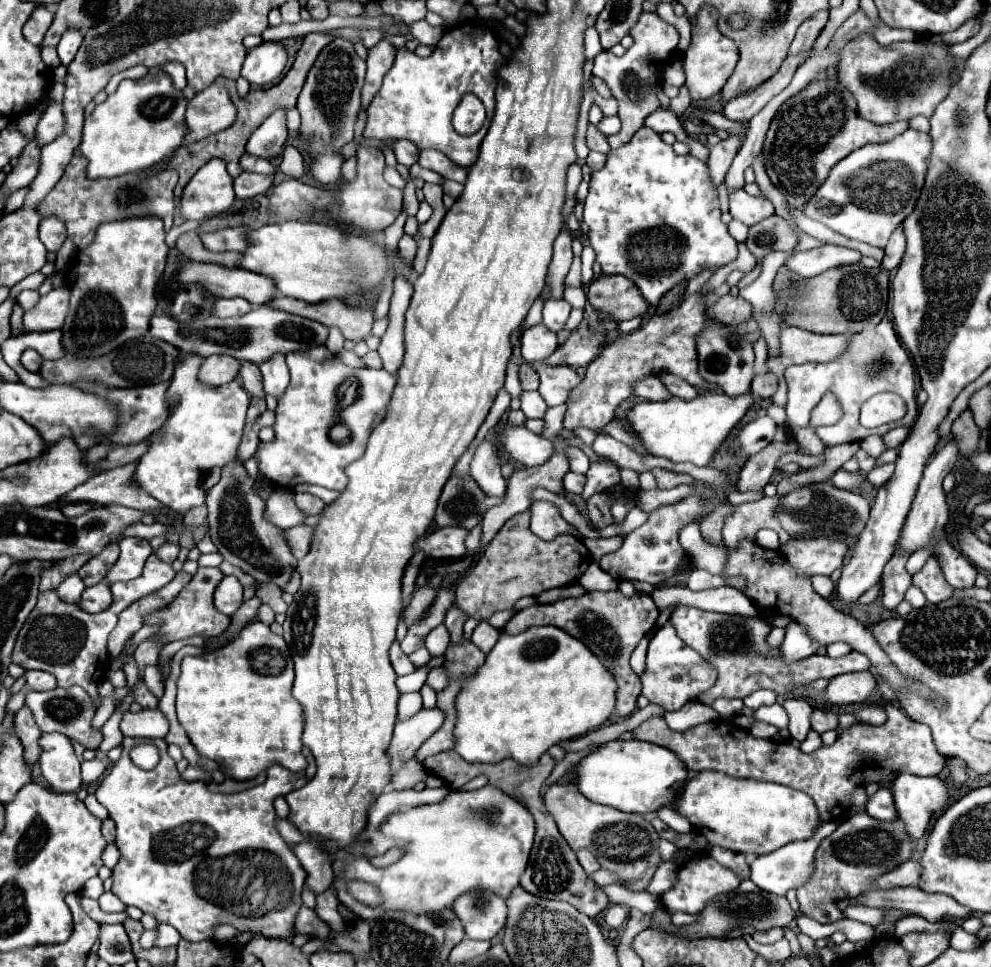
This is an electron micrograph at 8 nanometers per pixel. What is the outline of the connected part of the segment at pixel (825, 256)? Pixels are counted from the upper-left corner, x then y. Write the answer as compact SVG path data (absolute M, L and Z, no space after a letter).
M821 245L817 249L791 253L787 257L785 265L799 277L809 279L809 277L823 273L825 269L831 269L831 267L859 263L859 259L861 259L861 253L857 253L853 249L839 247L839 245Z

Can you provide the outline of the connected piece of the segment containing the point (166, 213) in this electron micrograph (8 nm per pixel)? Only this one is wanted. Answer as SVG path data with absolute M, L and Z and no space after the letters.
M73 157L69 167L65 169L59 185L43 199L39 205L39 215L57 215L65 221L69 239L77 245L77 249L85 249L95 237L95 231L101 223L107 221L119 221L127 217L141 217L141 215L157 215L163 219L165 229L169 231L173 227L175 217L175 185L179 177L175 169L155 173L149 179L143 179L139 173L127 173L121 177L111 179L87 179L85 175L85 159Z

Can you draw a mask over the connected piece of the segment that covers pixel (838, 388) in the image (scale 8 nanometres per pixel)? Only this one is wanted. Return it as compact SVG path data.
M881 321L875 329L865 329L861 333L855 333L851 337L847 353L843 353L839 359L831 363L803 363L803 365L791 365L785 369L787 379L787 425L789 427L809 427L809 415L815 409L815 405L823 399L825 393L833 393L839 399L839 405L843 409L841 421L837 421L831 427L817 427L817 431L847 431L847 435L819 435L819 439L825 443L825 447L841 445L841 443L855 443L863 441L869 435L883 435L893 425L883 425L877 429L865 429L859 423L859 409L861 405L873 397L879 391L893 391L903 397L907 403L907 425L911 427L917 417L917 401L915 401L915 373L913 365L909 361L909 355L901 347L891 321Z

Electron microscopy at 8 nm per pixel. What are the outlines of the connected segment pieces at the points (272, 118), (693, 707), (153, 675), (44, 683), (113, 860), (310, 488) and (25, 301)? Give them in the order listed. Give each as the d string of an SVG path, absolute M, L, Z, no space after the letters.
M277 109L251 135L251 139L247 143L247 153L253 153L253 155L265 157L265 159L273 159L279 155L285 141L287 141L285 109Z
M689 701L687 705L683 705L679 711L675 713L663 713L663 719L667 721L667 725L675 731L685 731L689 727L695 727L699 723L707 723L707 721L715 721L719 719L717 711L709 705L703 705L699 701Z
M147 665L147 667L143 669L143 679L145 679L147 687L149 687L157 697L163 697L163 677L161 677L161 673L159 673L157 667Z
M25 671L25 681L27 681L27 687L35 689L35 691L45 691L45 689L57 687L55 677L45 671Z
M109 843L109 845L105 847L101 859L103 859L103 863L105 863L109 869L113 869L113 867L117 865L117 859L119 859L119 849L117 849L113 843Z
M299 484L294 487L295 492L308 492L313 496L319 497L326 505L332 503L339 497L340 493L337 491L328 490L318 485Z
M24 290L18 295L17 302L24 309L24 311L28 311L37 304L39 298L40 294L38 290Z

